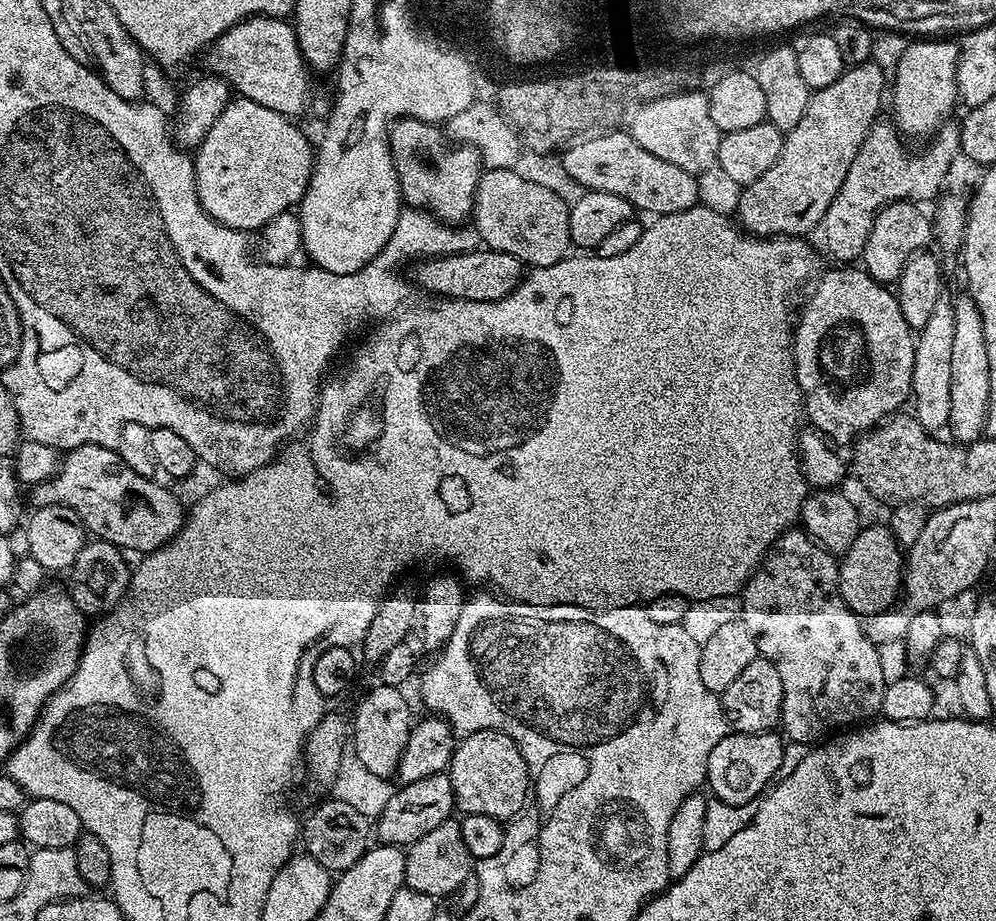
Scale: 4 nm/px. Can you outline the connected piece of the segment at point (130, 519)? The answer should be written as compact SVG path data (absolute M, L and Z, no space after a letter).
M87 444L71 449L61 459L60 467L54 475L49 480L35 485L31 492L36 508L44 508L48 504L70 506L70 510L74 510L74 514L78 514L78 518L84 523L85 533L91 534L97 541L112 543L114 547L128 552L130 550L147 554L171 542L179 534L180 527L186 519L186 508L180 505L179 498L170 489L163 488L158 481L159 479L130 470L130 466L122 462L115 448Z

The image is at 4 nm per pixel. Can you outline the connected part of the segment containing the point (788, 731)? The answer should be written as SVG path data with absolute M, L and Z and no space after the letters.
M793 526L773 542L755 572L745 582L739 597L738 616L746 630L750 630L757 653L772 662L782 678L784 697L780 719L785 732L783 735L794 743L815 745L832 734L827 732L835 728L847 729L871 721L882 706L885 682L877 645L870 642L864 633L861 617L846 606L839 590L840 566L837 557L809 536L803 527Z

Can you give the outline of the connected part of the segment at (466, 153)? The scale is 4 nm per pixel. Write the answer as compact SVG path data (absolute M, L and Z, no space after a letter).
M401 118L388 129L392 165L398 174L400 195L405 205L422 208L446 224L460 226L472 215L476 187L482 171L479 148L453 142L435 123Z

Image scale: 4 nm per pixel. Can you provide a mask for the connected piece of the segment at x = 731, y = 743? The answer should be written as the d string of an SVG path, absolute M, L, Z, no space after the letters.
M733 731L726 738L722 738L722 742L718 742L714 750L710 750L708 759L706 784L707 787L712 787L711 795L722 802L734 804L757 799L773 783L774 772L781 765L785 741L776 735L775 731L762 733Z

